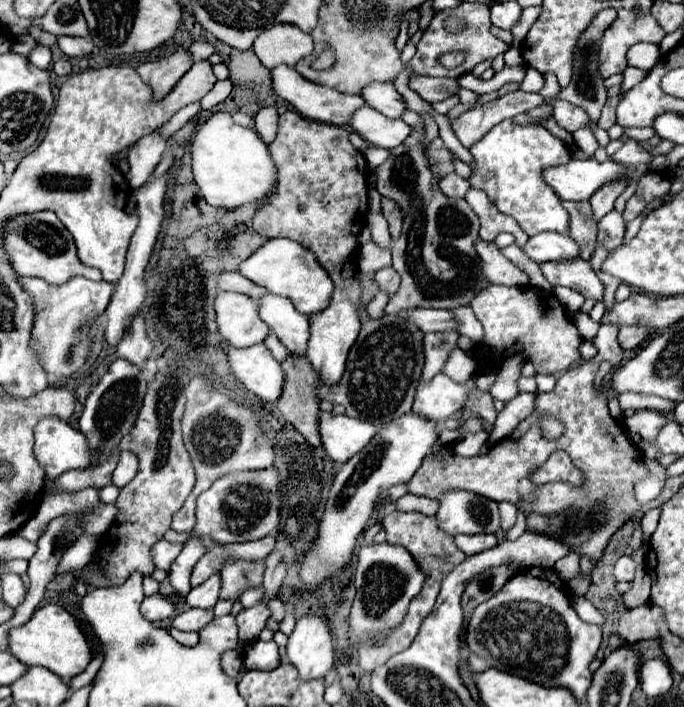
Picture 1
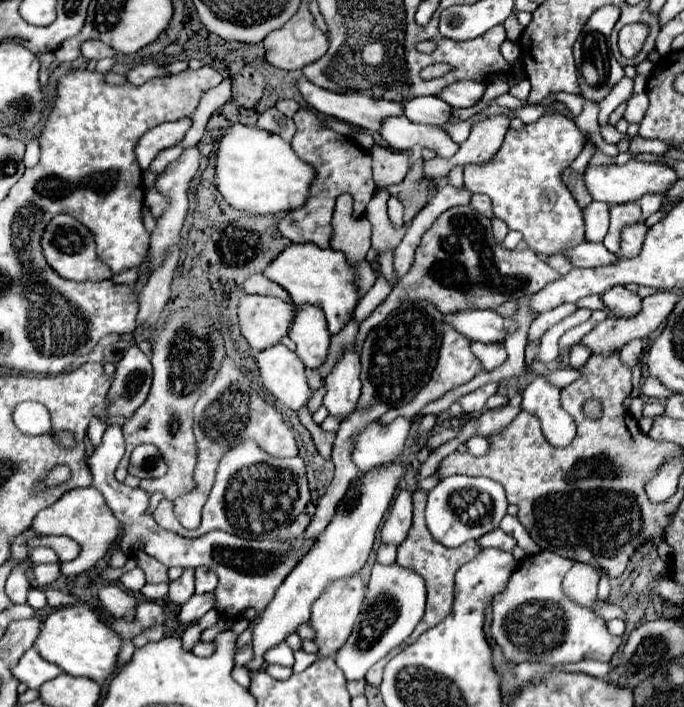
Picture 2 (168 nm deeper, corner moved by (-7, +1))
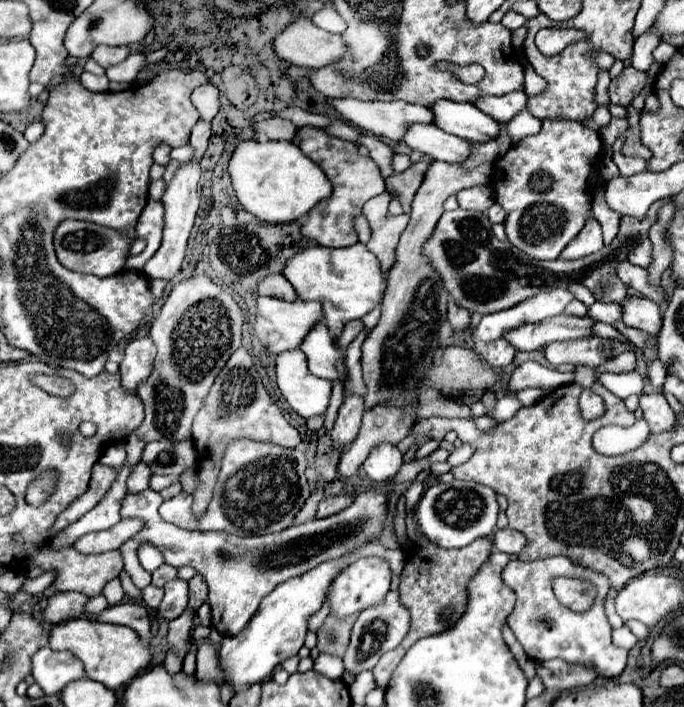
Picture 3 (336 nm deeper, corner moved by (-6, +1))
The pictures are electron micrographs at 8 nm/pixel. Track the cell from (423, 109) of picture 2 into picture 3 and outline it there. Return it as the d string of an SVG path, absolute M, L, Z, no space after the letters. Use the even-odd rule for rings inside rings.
M439 99L433 105L429 105L429 109L433 113L433 123L439 129L463 137L467 141L489 141L499 133L497 121L481 113L471 103Z

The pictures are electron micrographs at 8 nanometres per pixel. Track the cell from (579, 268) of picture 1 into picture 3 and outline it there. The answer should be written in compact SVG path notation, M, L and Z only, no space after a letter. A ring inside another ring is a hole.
M625 297L621 303L623 309L623 323L645 333L659 333L661 327L661 311L657 303L649 301L647 297Z

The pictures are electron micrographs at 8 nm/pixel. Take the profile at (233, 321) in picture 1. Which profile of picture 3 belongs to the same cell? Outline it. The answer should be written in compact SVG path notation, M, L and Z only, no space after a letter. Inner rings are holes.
M257 297L257 313L253 321L253 333L261 341L261 345L269 353L283 353L289 349L297 349L303 337L313 329L313 325L321 321L321 305L317 301L281 301L275 297Z

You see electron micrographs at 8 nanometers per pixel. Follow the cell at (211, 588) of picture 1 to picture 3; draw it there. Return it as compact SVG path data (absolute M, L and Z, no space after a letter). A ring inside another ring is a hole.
M187 607L177 619L169 621L167 641L169 641L169 647L175 649L181 657L185 657L185 653L189 649L189 635L193 629L193 617L195 617L195 611Z

